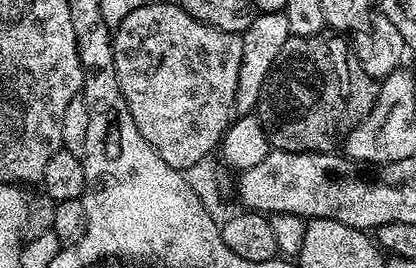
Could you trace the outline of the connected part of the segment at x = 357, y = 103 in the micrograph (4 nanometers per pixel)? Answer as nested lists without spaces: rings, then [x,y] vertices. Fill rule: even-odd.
[[[336,33],[290,37],[268,70],[262,93],[256,102],[255,116],[260,120],[269,144],[277,151],[318,151],[328,153],[338,141],[359,125],[376,104],[378,90],[374,79],[363,71],[358,54],[348,48],[347,38]]]

